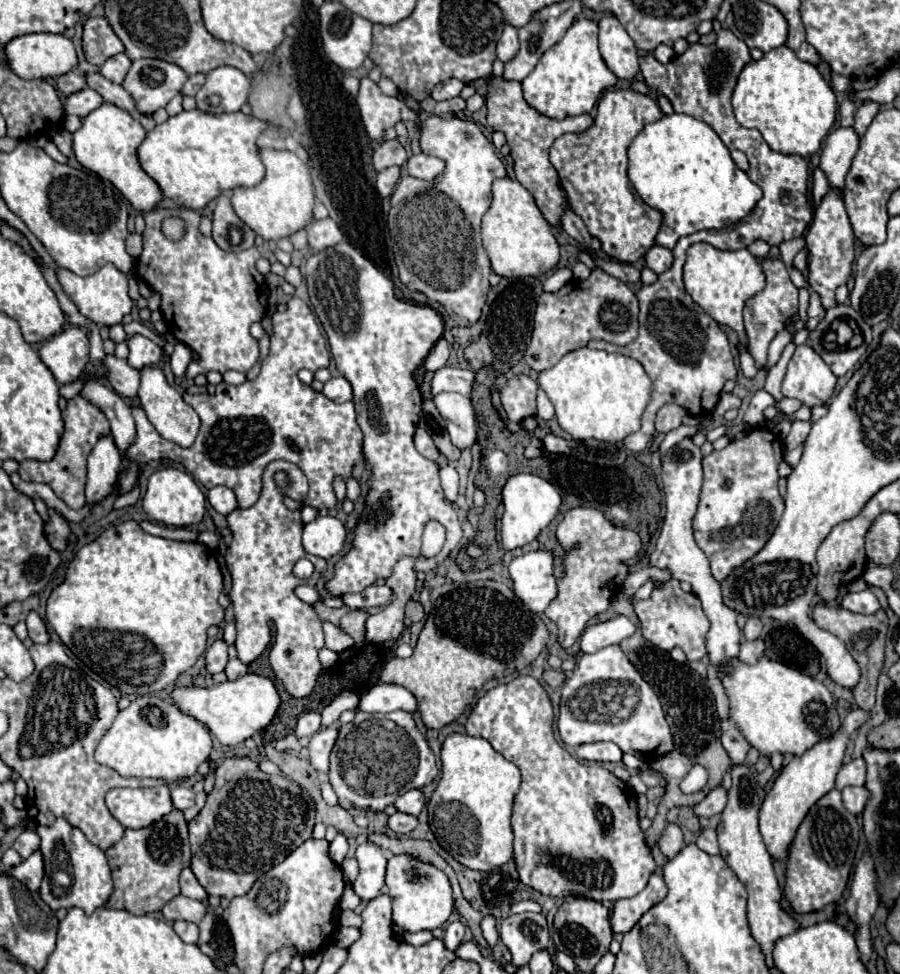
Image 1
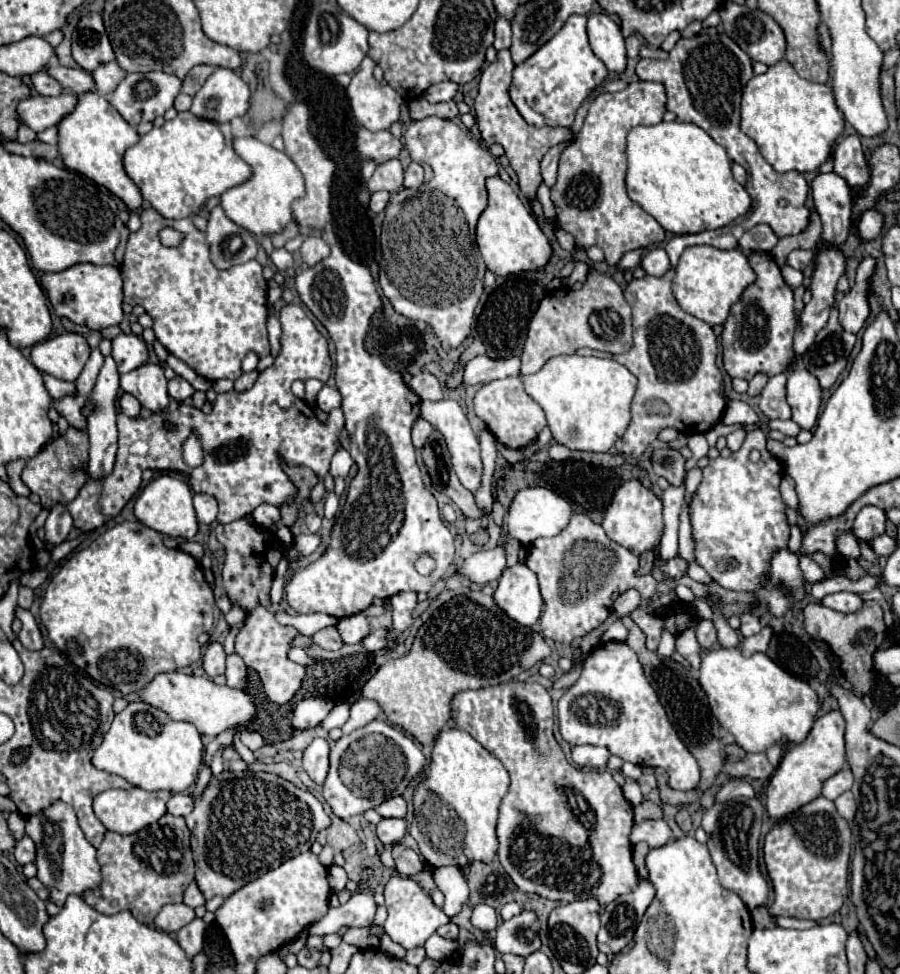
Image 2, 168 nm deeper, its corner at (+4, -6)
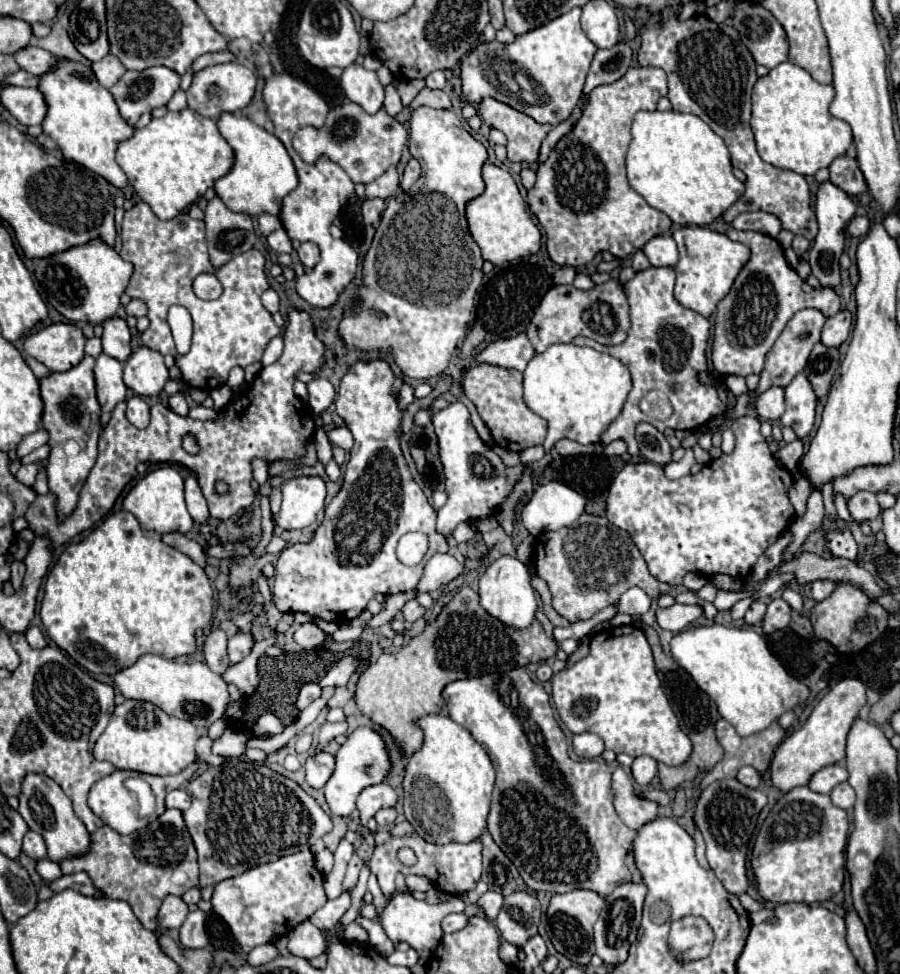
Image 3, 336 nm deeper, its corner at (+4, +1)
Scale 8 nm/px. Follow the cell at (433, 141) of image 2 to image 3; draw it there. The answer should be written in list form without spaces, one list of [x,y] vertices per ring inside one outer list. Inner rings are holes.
[[[419,107],[411,113],[409,121],[409,151],[421,163],[421,177],[409,193],[401,191],[395,197],[439,193],[447,201],[443,201],[443,197],[387,201],[383,219],[389,223],[379,223],[371,247],[363,257],[363,283],[357,289],[359,307],[343,313],[337,331],[347,349],[379,353],[389,351],[389,359],[393,359],[405,377],[429,379],[447,369],[451,355],[457,351],[461,339],[465,339],[467,323],[472,320],[475,309],[475,293],[483,279],[483,259],[467,229],[465,205],[485,189],[481,167],[487,161],[487,149],[465,131],[461,119],[453,111]]]

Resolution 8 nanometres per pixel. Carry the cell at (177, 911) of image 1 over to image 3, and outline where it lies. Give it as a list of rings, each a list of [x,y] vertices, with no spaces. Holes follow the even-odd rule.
[[[165,897],[161,909],[159,909],[159,927],[161,929],[179,929],[187,917],[189,909],[183,903],[181,897]]]

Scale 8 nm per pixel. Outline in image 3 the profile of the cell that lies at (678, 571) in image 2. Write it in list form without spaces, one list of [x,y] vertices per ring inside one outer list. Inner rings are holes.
[[[741,417],[731,429],[737,433],[735,451],[707,463],[697,475],[667,479],[657,463],[641,461],[625,465],[609,489],[607,519],[635,539],[659,581],[681,585],[689,571],[707,579],[717,573],[745,579],[765,549],[787,531],[787,519],[789,525],[793,521],[795,509],[787,497],[787,477],[793,475],[777,467],[759,433],[759,419]]]

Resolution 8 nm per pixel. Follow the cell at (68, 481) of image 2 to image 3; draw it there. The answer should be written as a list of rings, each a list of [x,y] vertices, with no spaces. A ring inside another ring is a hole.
[[[29,463],[29,465],[21,465],[21,469],[17,471],[17,479],[23,483],[23,485],[27,485],[27,487],[33,487],[33,483],[35,483],[35,477],[37,477],[37,471],[41,469],[41,465],[39,463]]]

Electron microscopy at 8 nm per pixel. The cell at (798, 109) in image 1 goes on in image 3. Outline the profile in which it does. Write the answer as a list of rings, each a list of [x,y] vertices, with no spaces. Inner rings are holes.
[[[781,63],[769,71],[769,75],[761,77],[753,87],[753,117],[751,129],[755,133],[757,151],[761,159],[773,167],[789,169],[799,175],[815,175],[819,169],[829,167],[833,159],[845,155],[851,145],[851,127],[845,121],[831,117],[829,105],[835,97],[835,89],[831,85],[821,85],[811,79],[811,75],[795,63]]]

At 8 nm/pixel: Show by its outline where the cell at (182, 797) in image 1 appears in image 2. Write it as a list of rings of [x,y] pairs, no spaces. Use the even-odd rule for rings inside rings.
[[[173,794],[167,802],[167,812],[173,816],[189,816],[193,810],[193,798],[189,794]]]

